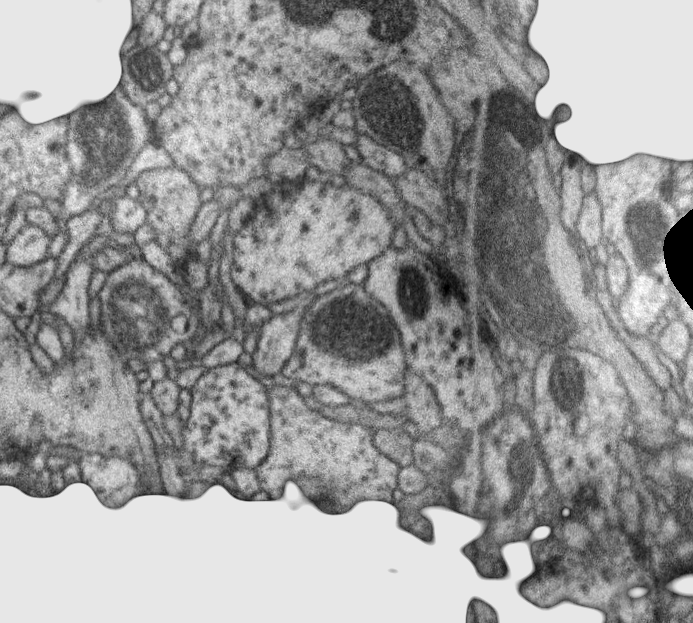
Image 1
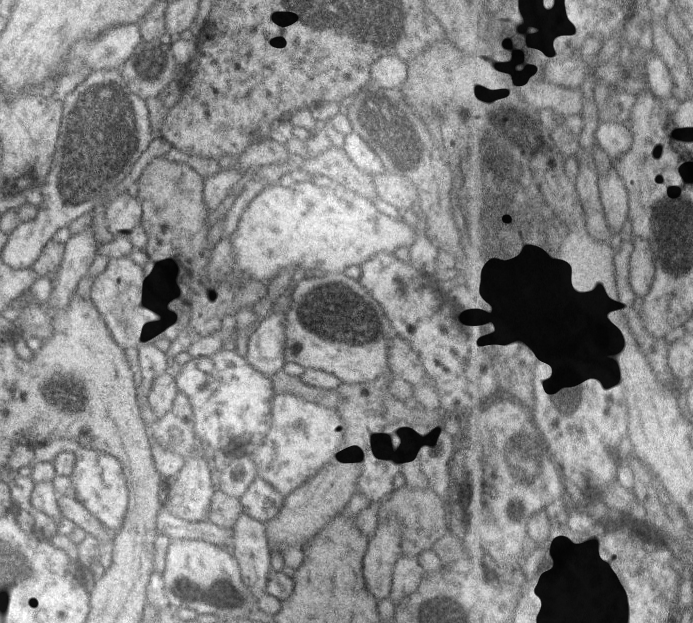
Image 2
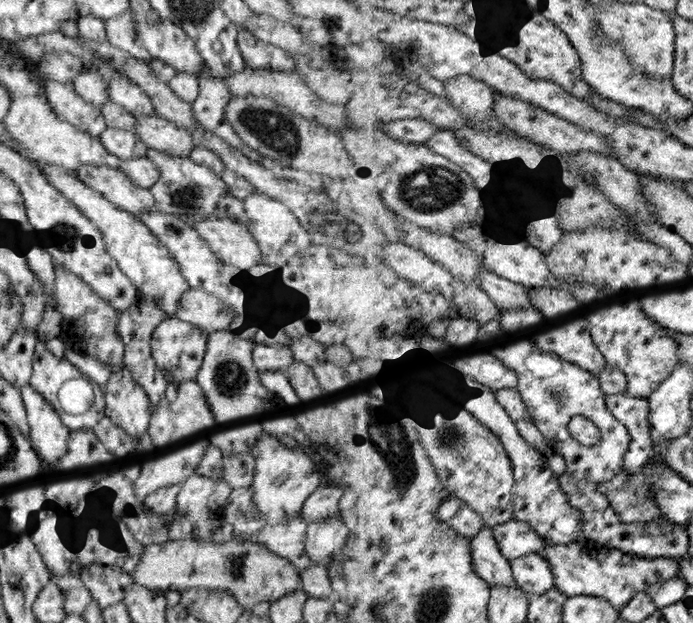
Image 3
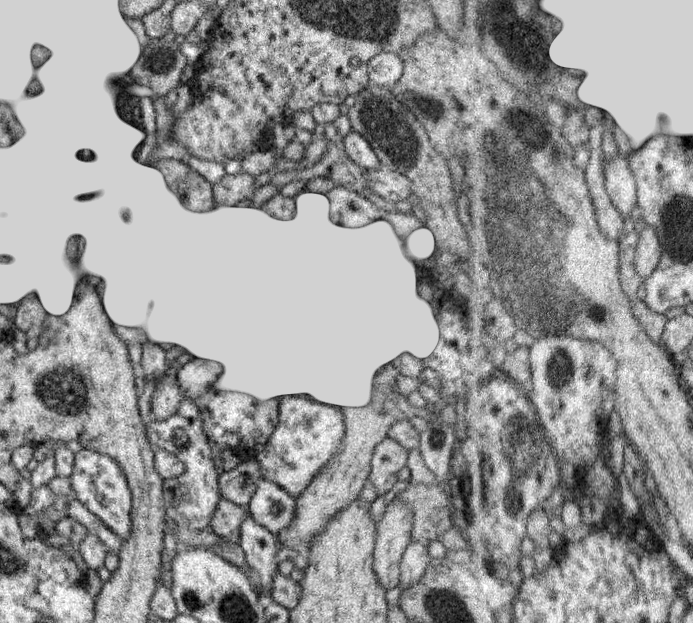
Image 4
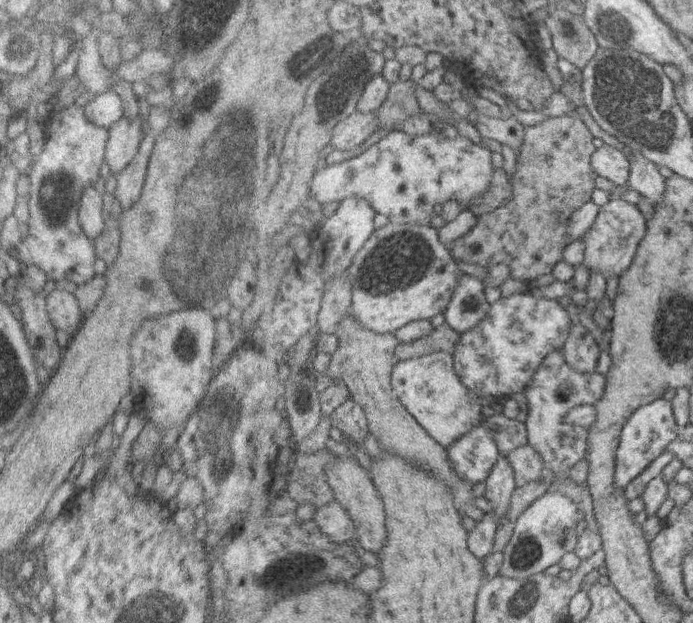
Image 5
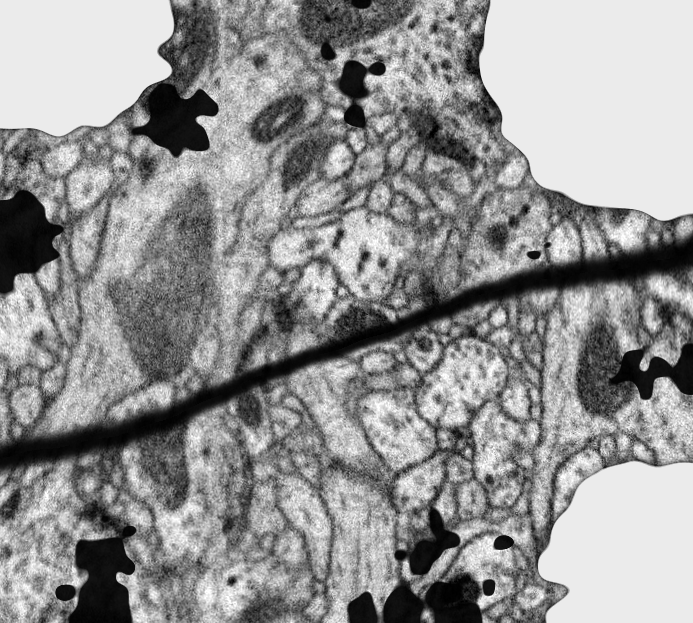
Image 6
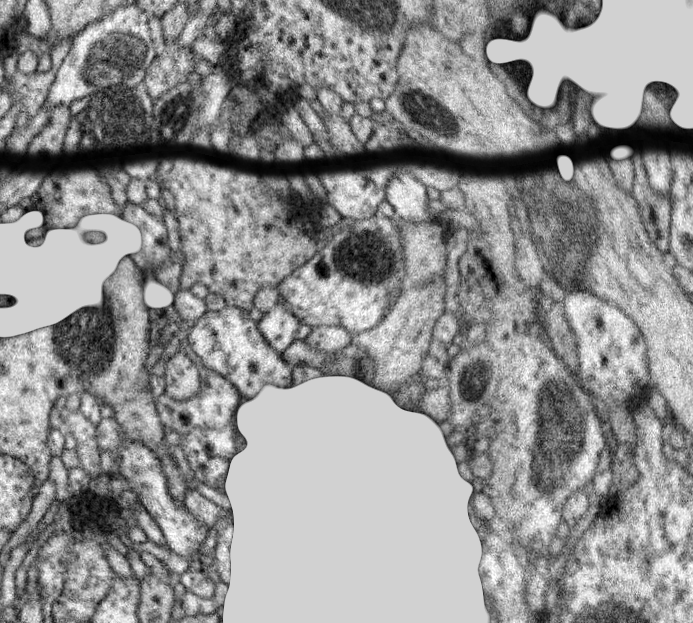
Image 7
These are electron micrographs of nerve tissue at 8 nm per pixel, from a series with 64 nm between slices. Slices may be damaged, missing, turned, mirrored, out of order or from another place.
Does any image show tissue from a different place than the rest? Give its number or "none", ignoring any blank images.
3

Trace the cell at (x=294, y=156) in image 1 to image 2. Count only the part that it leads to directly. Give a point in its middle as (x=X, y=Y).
(x=268, y=152)

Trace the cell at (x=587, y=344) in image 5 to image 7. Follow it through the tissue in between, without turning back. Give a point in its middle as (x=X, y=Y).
(x=181, y=376)

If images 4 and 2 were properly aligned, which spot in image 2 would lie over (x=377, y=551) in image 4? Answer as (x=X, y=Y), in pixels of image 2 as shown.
(x=369, y=556)

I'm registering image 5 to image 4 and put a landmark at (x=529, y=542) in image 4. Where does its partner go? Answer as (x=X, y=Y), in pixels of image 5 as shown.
(x=200, y=503)

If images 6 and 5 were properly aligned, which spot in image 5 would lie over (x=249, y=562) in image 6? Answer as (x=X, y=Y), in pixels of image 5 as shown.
(x=284, y=526)

